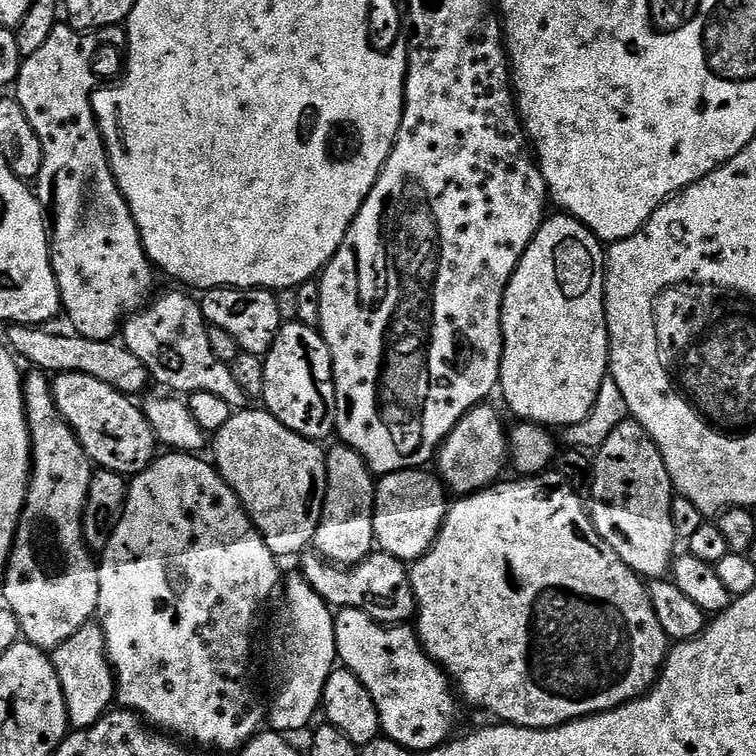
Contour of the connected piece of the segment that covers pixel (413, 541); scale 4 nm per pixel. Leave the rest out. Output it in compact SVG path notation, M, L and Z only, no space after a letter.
M408 469L402 472L385 473L376 486L375 502L373 504L372 525L374 526L375 543L387 556L392 556L405 562L415 562L425 555L436 540L445 514L450 507L447 491L439 477L427 473L425 469Z

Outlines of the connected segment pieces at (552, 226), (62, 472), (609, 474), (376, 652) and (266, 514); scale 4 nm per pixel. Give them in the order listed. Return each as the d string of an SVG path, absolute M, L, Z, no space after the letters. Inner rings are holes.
M567 214L560 216L549 215L536 232L535 238L525 250L520 259L516 273L512 275L512 281L508 289L504 291L504 305L500 311L500 325L504 335L504 349L500 359L500 382L499 391L504 391L504 400L514 415L520 416L521 421L541 426L551 426L553 429L564 430L569 425L582 423L590 414L591 408L598 398L599 388L602 386L604 377L609 375L610 365L608 362L608 323L604 317L604 270L606 267L606 248L595 234L587 228L581 220Z
M39 370L29 373L23 377L22 385L24 413L32 439L32 470L8 568L2 573L3 603L18 620L21 637L27 643L54 650L89 624L98 606L98 564L80 529L94 468L55 404L53 381Z
M627 418L609 434L595 456L590 472L592 525L637 576L667 577L678 541L670 518L674 489L658 446L637 420Z
M356 608L341 609L335 615L333 624L337 657L366 686L370 698L374 698L381 733L395 744L410 749L413 754L427 754L430 749L447 744L453 735L452 727L456 724L458 696L444 669L421 646L417 633L413 629L411 632L408 626L378 624Z
M248 406L243 410L233 411L226 426L222 426L222 430L214 434L213 440L216 441L212 444L211 459L220 477L240 499L245 514L252 519L253 526L260 531L260 536L266 542L266 546L270 546L272 553L277 558L296 555L299 557L305 551L303 548L307 544L309 547L315 541L316 531L320 525L320 515L324 509L326 452L317 441L308 440L284 426L279 415L271 416L270 413L256 407L260 406Z

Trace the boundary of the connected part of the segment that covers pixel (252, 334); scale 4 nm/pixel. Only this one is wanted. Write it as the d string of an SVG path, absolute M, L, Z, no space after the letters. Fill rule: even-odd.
M210 288L199 301L205 321L218 330L226 330L234 338L240 352L249 352L264 358L272 349L272 343L280 333L282 323L278 314L278 302L267 288Z

